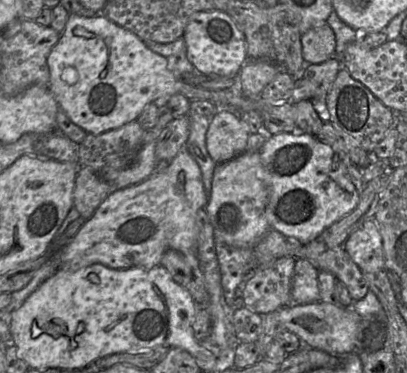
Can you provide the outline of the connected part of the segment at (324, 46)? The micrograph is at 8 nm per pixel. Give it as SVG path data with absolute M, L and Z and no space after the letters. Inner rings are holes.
M318 24L301 35L302 55L307 63L319 64L335 56L336 38L327 24Z

